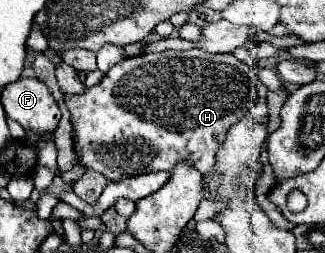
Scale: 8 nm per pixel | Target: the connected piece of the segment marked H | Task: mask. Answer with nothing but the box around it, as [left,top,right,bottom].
[64,48,268,190]

